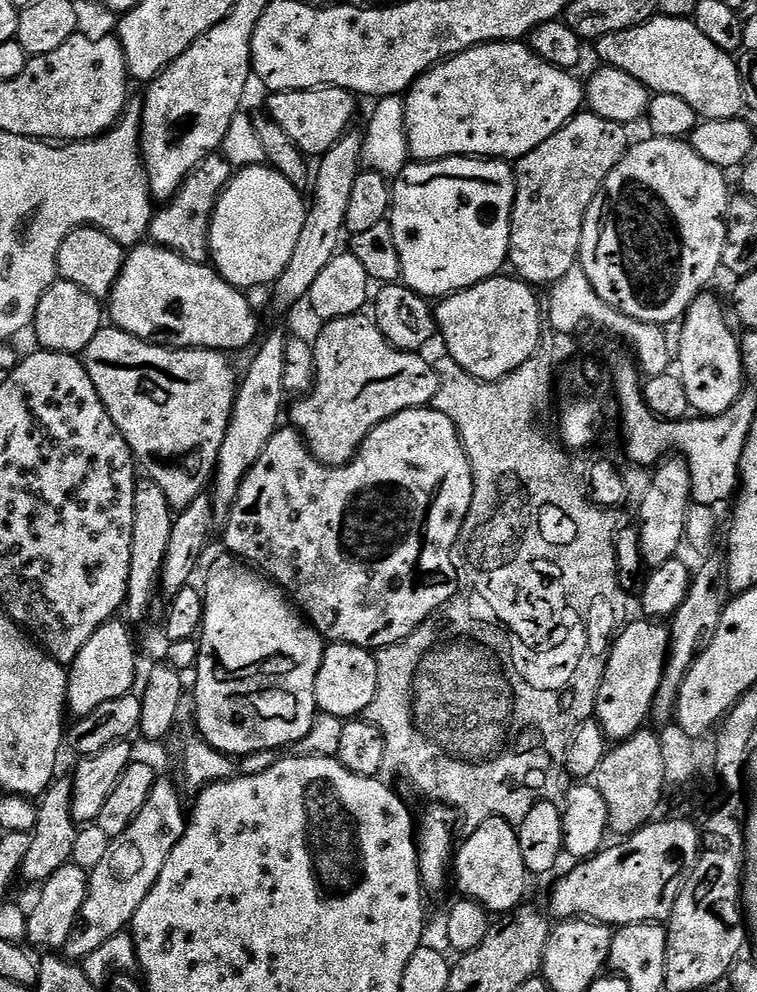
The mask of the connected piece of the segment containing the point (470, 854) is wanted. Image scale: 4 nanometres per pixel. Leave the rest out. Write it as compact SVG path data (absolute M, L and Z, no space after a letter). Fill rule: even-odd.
M495 816L473 829L468 836L454 854L454 886L456 884L463 897L478 901L494 914L507 914L519 907L525 901L526 884L530 878L522 859L519 833L515 825Z

